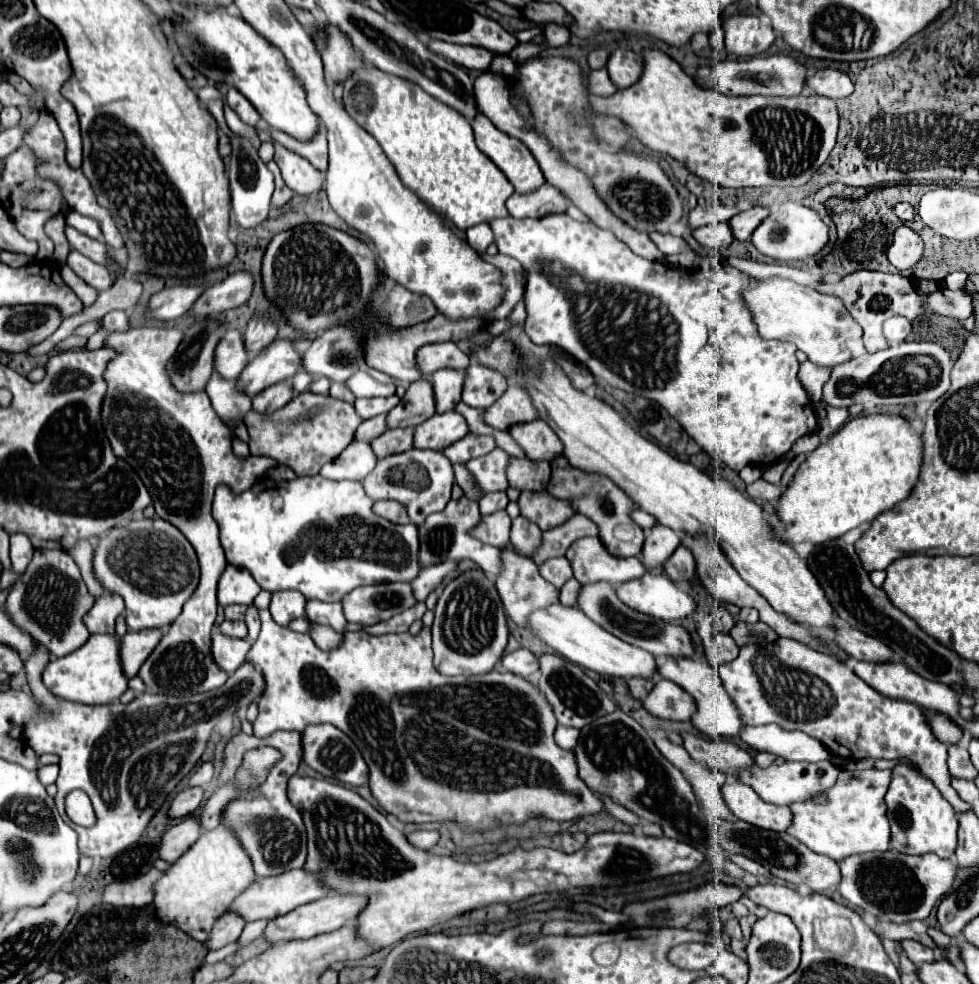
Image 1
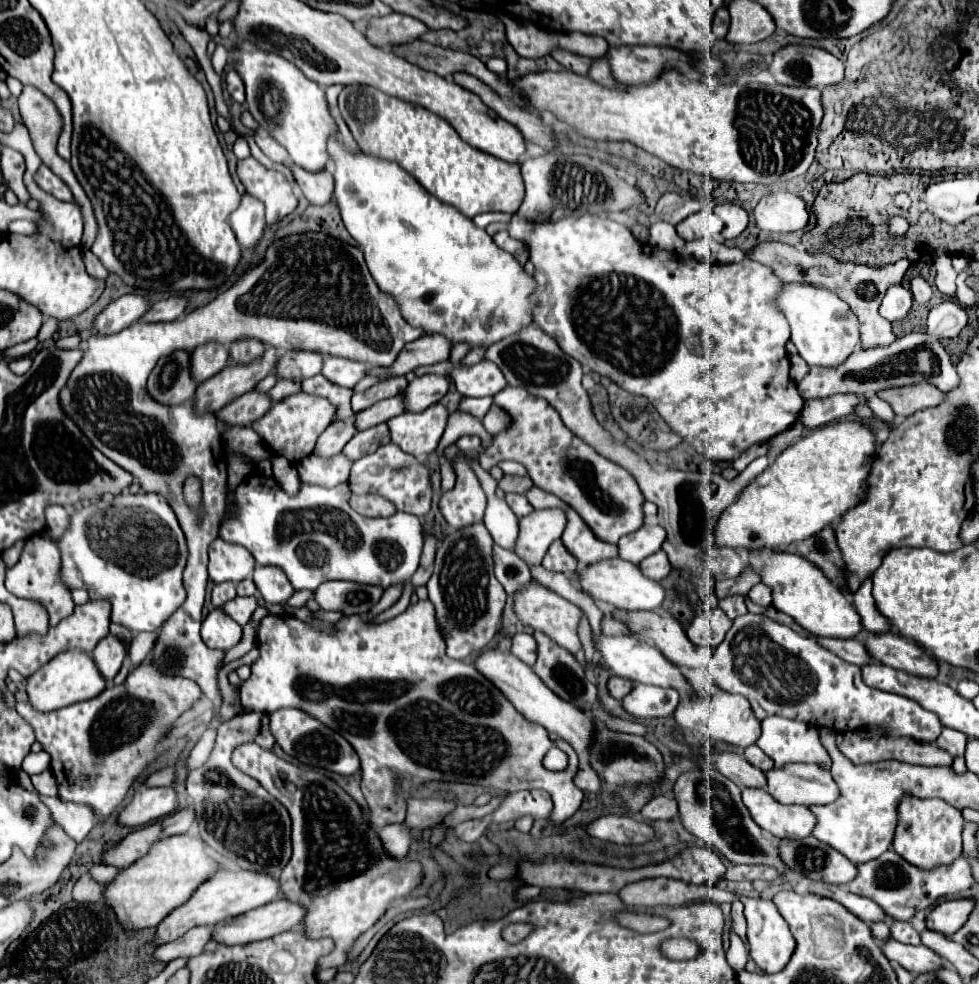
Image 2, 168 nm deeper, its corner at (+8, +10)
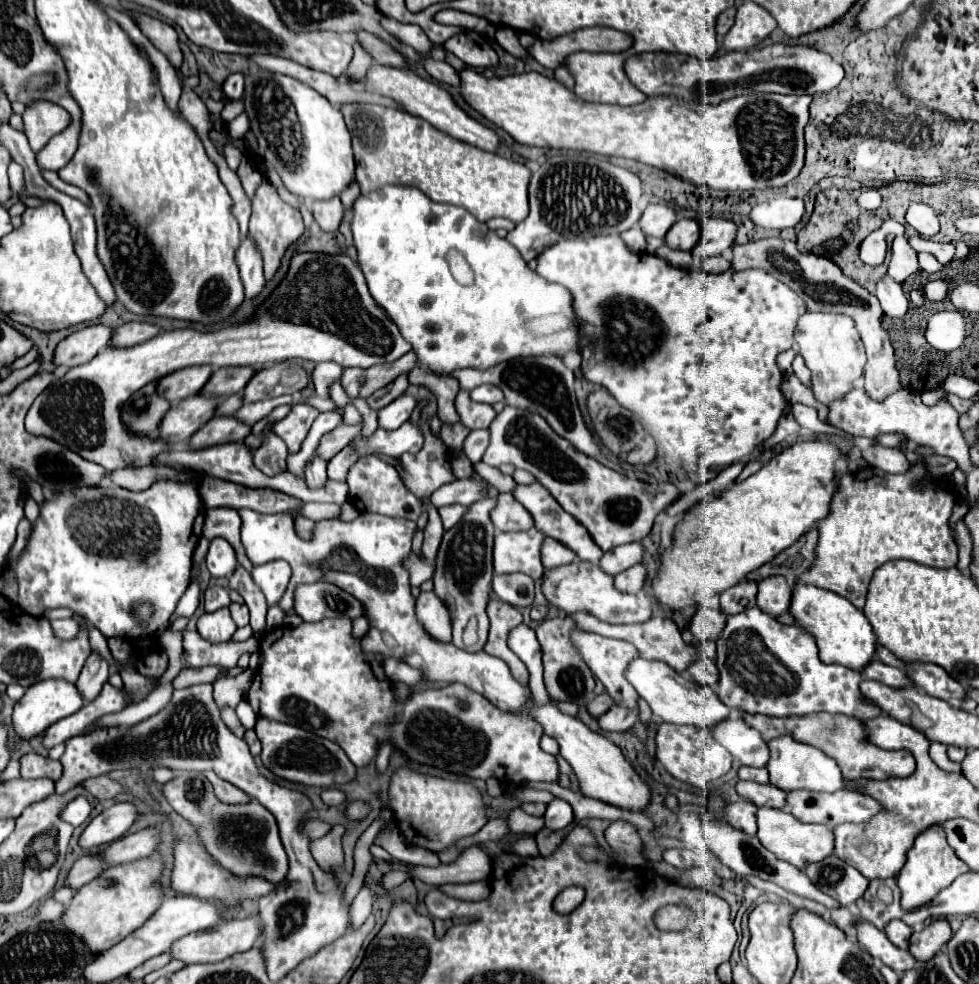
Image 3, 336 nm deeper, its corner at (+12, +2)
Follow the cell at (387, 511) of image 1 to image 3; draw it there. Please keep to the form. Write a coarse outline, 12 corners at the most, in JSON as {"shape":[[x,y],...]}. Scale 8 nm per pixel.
{"shape":[[305,504],[303,516],[319,522],[339,518],[337,504]]}

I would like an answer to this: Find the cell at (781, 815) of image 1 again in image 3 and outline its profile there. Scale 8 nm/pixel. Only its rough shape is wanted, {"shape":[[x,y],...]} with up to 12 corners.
{"shape":[[757,810],[757,838],[803,870],[833,854],[831,828]]}

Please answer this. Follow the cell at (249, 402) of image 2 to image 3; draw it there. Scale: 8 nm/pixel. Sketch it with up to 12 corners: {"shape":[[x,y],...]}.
{"shape":[[217,414],[189,440],[191,448],[243,442],[251,426]]}

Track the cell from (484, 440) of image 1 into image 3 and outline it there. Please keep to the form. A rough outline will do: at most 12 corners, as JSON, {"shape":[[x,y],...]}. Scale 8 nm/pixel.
{"shape":[[487,430],[469,432],[463,454],[475,464],[489,444]]}

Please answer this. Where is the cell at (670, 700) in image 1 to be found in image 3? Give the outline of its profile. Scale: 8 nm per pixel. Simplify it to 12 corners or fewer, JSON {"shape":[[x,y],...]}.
{"shape":[[613,706],[599,716],[603,730],[625,732],[639,722],[639,708]]}

